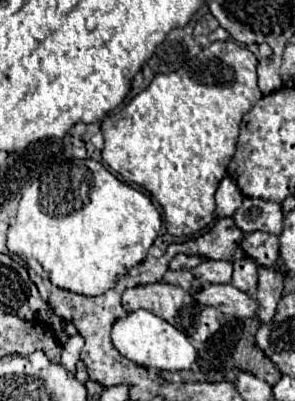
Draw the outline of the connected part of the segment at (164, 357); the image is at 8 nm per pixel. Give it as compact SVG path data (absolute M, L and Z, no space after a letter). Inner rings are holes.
M133 311L125 319L119 319L113 325L111 339L115 349L129 361L153 369L153 371L185 371L191 369L191 365L197 359L195 347L189 343L189 337L177 331L173 325L169 325L165 319L149 313L149 311Z

